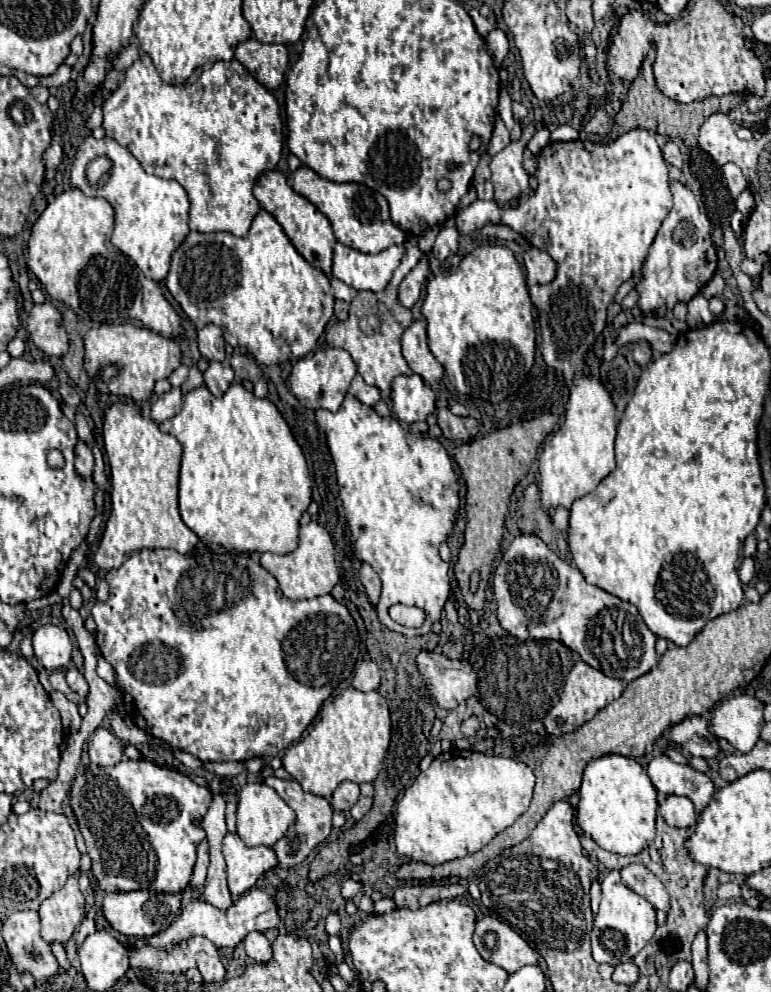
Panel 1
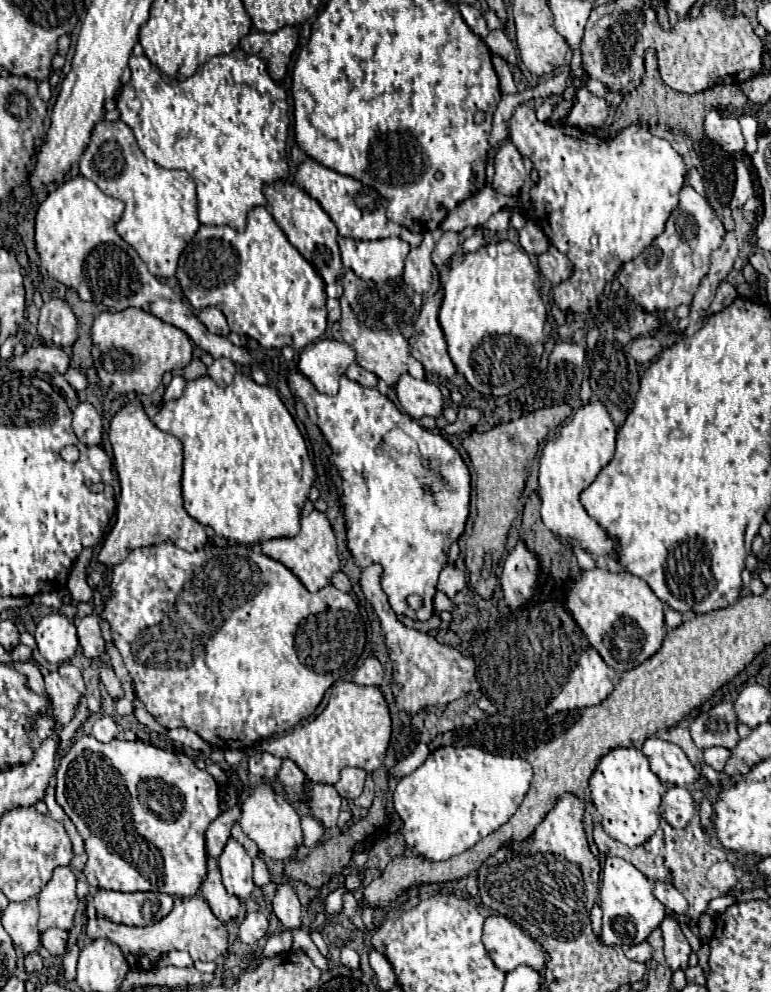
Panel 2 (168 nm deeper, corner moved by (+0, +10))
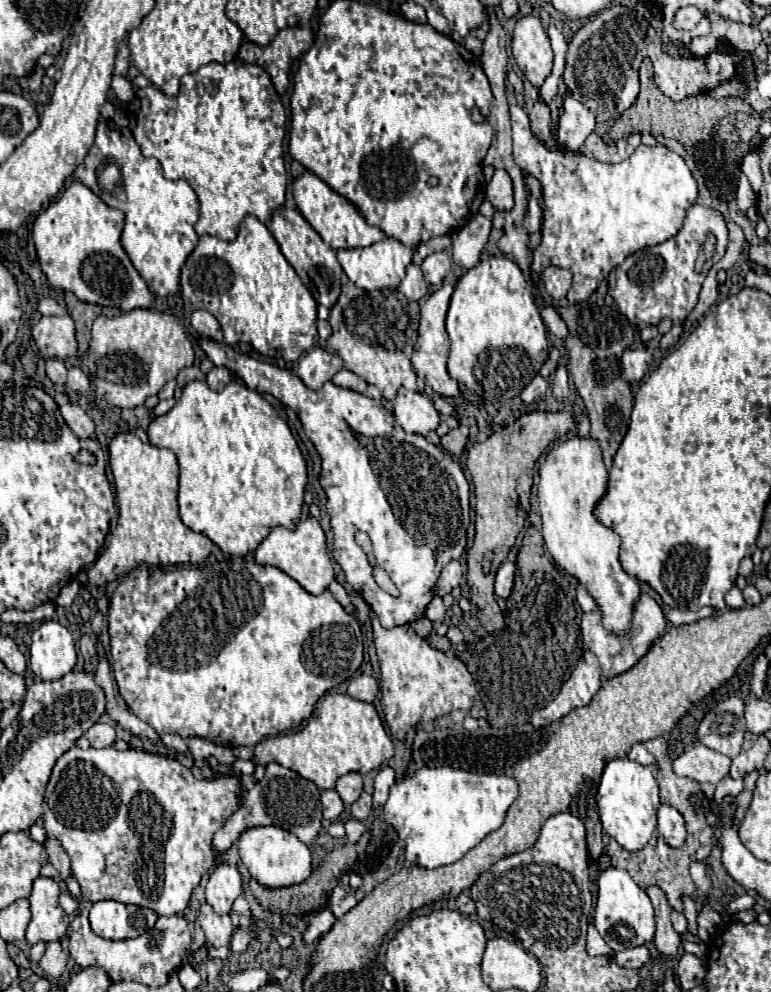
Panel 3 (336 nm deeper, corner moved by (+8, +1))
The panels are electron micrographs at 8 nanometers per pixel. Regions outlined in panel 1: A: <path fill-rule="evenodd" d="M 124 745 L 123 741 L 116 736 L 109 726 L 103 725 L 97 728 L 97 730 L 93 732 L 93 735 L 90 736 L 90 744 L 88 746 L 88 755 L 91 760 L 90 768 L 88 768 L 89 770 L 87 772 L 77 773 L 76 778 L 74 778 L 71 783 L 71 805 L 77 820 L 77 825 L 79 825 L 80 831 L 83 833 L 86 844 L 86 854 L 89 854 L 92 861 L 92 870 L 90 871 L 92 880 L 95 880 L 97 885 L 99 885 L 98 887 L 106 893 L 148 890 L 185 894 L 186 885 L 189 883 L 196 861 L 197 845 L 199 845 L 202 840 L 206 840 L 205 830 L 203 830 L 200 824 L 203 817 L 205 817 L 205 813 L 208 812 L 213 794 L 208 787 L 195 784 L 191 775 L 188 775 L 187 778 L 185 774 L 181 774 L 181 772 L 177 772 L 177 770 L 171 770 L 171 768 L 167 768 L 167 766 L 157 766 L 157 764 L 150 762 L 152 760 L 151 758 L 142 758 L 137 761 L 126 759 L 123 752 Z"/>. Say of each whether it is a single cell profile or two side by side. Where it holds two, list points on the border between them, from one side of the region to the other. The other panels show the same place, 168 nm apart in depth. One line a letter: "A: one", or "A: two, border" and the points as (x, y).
A: two, border (124, 758), (111, 766), (101, 766), (95, 762), (91, 763)

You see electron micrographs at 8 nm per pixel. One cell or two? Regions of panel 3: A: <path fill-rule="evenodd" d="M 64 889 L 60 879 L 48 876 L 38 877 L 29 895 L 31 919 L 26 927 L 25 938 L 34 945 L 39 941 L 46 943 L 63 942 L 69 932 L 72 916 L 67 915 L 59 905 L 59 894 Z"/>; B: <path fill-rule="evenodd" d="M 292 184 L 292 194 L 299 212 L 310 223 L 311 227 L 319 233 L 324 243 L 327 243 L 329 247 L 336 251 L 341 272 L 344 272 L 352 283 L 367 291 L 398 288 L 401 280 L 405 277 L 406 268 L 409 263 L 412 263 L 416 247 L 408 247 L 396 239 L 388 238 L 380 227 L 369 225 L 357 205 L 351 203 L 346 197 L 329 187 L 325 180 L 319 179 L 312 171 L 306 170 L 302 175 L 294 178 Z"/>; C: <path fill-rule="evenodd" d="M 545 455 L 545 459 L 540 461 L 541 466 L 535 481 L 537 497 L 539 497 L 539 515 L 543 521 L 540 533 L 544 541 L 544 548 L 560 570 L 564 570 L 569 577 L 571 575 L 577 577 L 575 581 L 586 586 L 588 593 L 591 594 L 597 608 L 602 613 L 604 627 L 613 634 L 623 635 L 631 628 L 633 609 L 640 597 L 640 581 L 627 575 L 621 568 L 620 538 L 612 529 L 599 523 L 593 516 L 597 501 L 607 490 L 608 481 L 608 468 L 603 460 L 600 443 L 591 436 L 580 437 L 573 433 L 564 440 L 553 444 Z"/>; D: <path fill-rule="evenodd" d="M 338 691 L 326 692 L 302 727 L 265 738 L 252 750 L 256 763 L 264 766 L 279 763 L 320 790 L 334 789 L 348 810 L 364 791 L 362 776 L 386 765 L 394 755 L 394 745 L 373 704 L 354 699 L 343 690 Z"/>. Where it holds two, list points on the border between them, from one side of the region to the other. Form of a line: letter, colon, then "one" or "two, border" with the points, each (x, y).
A: one
B: two, border (387, 238), (367, 246), (339, 248), (336, 251)
C: one
D: two, border (361, 776), (357, 772), (347, 772), (334, 783), (334, 788)

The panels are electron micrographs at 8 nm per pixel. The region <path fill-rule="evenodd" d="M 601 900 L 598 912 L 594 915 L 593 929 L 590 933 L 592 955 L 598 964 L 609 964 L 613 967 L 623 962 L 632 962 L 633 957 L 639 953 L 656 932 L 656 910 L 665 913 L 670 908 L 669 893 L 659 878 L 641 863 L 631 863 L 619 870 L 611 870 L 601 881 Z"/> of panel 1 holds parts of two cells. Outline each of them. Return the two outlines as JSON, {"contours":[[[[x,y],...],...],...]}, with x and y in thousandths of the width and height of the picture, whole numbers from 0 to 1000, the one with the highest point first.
{"contours":[[[[818,870],[803,876],[809,893],[843,909],[851,917],[863,920],[869,915],[868,900],[855,885],[831,870]]],[[[803,877],[790,878],[780,888],[780,895],[778,913],[770,922],[769,936],[765,941],[768,963],[776,972],[790,972],[799,975],[808,970],[820,970],[821,965],[844,948],[853,932],[850,926],[851,916],[837,905],[831,905],[829,901],[824,901],[821,897],[808,892]]]]}

